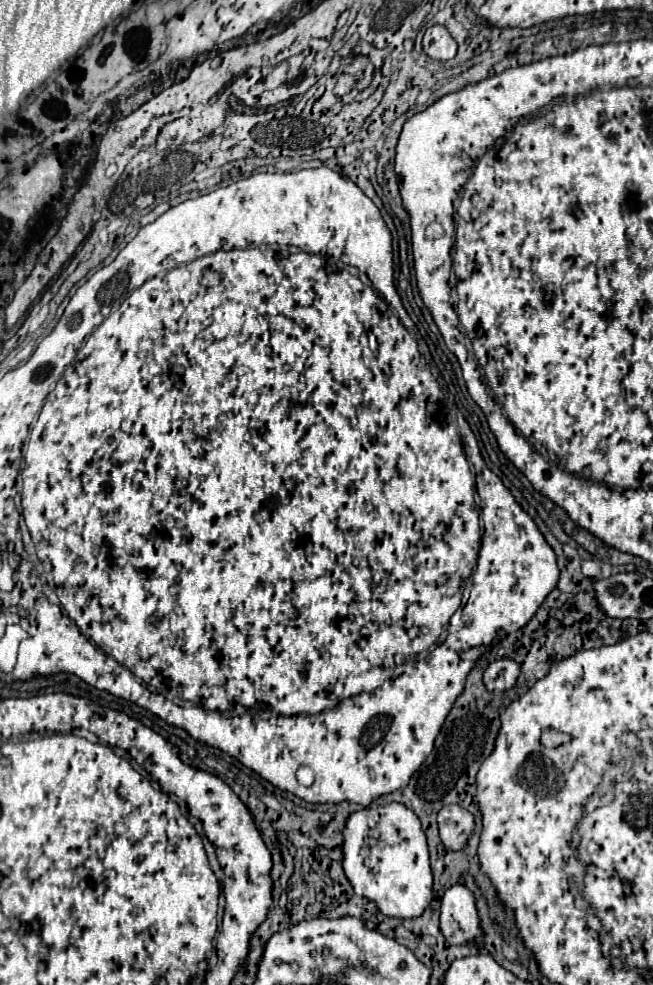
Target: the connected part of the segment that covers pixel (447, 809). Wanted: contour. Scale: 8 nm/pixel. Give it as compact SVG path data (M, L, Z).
M456 804L444 806L444 810L440 810L438 814L440 838L444 846L450 850L462 850L466 846L472 828L474 828L474 816Z

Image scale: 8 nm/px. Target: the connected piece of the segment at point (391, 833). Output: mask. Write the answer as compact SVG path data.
M390 802L384 806L352 812L346 820L342 836L344 836L344 844L342 844L344 874L358 896L376 902L378 910L392 918L402 918L402 920L416 918L426 910L426 906L432 900L432 870L426 848L426 836L420 828L420 820L416 818L416 814L412 814L412 810L396 802Z

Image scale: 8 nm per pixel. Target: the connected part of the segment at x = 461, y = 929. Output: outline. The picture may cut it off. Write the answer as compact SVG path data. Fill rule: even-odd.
M462 884L448 888L442 896L440 932L450 944L466 944L480 936L474 896Z

